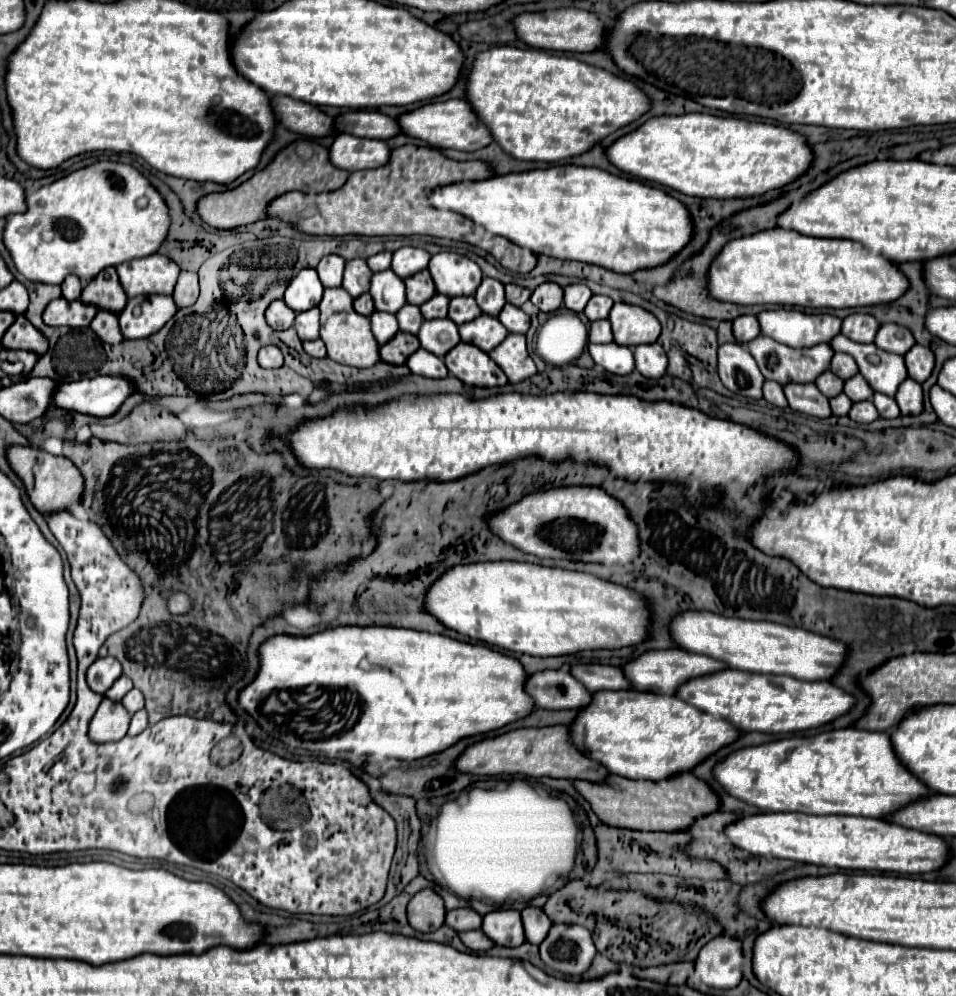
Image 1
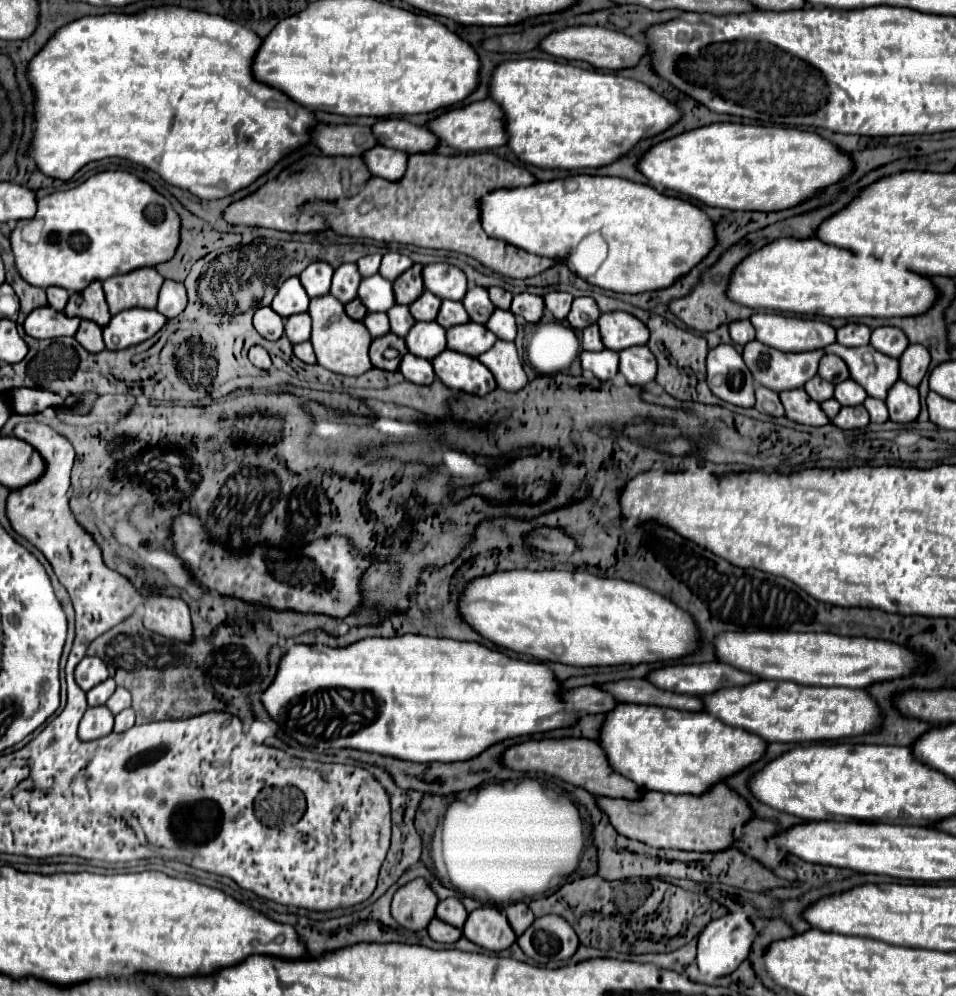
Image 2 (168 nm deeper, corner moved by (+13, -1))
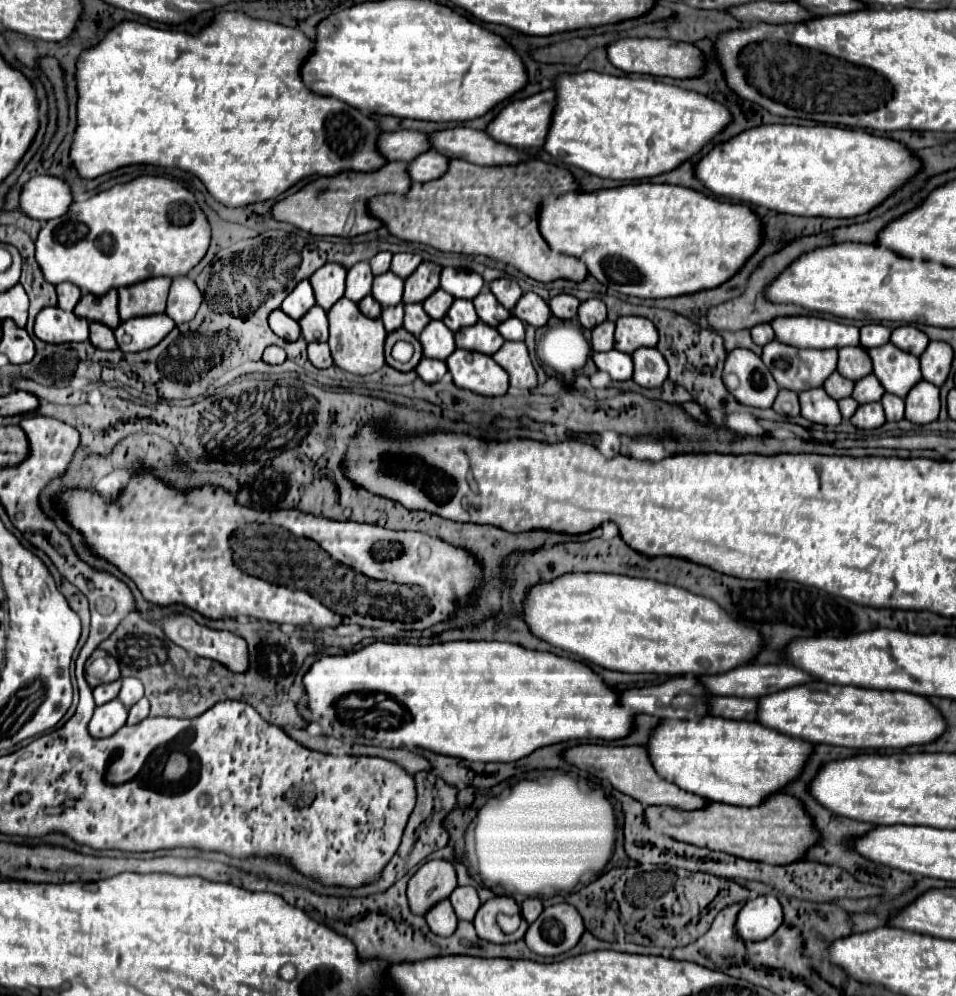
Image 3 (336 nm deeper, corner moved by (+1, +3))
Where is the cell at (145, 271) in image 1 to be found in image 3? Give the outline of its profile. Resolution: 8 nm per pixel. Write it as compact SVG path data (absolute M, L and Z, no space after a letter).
M152 277L130 287L118 289L120 319L132 319L140 315L154 315L166 309L166 297L170 289L170 277Z

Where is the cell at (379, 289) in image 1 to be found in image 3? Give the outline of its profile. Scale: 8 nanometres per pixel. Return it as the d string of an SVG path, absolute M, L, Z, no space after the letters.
M392 271L374 277L374 287L372 295L382 307L392 307L402 303L402 293L404 293L404 281L394 275Z

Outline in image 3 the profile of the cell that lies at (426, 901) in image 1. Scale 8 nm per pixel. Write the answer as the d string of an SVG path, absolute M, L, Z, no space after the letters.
M428 861L408 881L408 905L414 915L424 917L432 905L448 899L456 887L456 871L450 861Z

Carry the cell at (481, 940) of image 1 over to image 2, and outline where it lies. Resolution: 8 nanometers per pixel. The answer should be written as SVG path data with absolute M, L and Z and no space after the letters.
M434 917L434 919L428 923L426 931L428 931L428 935L430 935L434 941L438 941L438 943L454 943L454 941L458 941L460 935L462 935L460 929L452 927L452 925L444 923L444 921L440 921L438 917Z

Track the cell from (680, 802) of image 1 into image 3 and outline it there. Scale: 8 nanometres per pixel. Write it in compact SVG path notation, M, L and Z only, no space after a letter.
M774 793L756 807L736 807L736 805L708 801L706 807L696 811L682 811L680 815L682 815L682 823L670 825L660 817L658 811L654 811L654 807L646 807L644 811L648 827L658 829L660 833L676 841L724 851L728 855L744 857L750 861L786 865L802 859L804 851L818 839L816 829L812 827L812 819L804 813L798 799L784 793Z

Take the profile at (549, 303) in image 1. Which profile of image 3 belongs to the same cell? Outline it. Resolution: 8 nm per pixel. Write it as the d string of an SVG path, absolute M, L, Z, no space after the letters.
M530 291L530 293L524 293L520 297L520 301L518 301L516 309L514 309L514 315L518 319L522 319L524 323L530 323L534 327L542 327L542 325L548 323L552 313L550 313L548 303L540 295Z

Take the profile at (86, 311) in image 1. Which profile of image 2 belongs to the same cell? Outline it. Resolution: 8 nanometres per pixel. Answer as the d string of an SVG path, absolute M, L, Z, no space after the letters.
M38 307L24 321L26 335L34 339L54 339L54 337L72 337L78 331L80 319L70 319L52 307Z

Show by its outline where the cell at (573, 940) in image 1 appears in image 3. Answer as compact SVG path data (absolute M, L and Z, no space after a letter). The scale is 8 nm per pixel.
M552 905L546 907L540 917L528 927L524 941L526 945L542 955L542 957L556 957L576 947L584 933L584 923L580 913L568 905Z

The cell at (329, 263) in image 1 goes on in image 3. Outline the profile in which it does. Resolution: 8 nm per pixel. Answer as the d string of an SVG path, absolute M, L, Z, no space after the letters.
M336 263L322 265L310 277L310 285L314 289L316 303L322 309L328 311L344 295L344 279L346 279L346 269L342 265L336 265Z

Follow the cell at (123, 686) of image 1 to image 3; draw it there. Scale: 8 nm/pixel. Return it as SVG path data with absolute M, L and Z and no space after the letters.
M118 679L118 681L112 681L112 683L98 685L98 687L94 689L94 701L96 701L96 705L104 705L104 703L116 699L116 697L118 697L118 691L120 691L120 683L122 683L122 681Z

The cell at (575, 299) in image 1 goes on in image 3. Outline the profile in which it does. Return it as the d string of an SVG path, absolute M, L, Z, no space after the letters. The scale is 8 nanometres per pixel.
M562 293L562 295L552 297L552 299L548 301L548 305L550 305L552 315L556 315L558 319L574 319L576 313L578 313L580 301L578 301L574 295Z

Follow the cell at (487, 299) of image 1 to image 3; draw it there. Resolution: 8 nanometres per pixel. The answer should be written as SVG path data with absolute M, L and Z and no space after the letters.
M484 289L476 299L474 299L474 307L476 313L480 317L480 321L488 323L490 327L498 327L504 319L510 317L510 311L504 309L498 299L494 297L494 293L490 289Z

